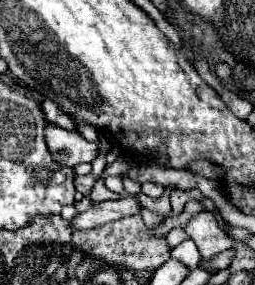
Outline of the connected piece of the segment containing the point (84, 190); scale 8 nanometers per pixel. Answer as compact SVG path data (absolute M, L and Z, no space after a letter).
M77 176L77 178L75 178L75 188L77 188L77 192L81 192L83 196L89 196L89 194L91 194L93 184L95 184L95 176Z

